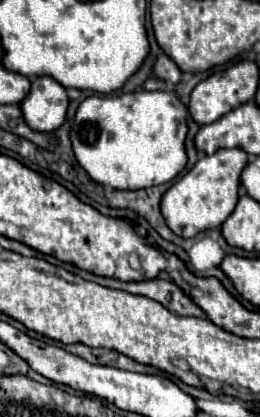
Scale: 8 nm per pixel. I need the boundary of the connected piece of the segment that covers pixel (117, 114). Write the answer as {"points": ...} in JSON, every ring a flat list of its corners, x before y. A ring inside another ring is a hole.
{"points":[[173,91,91,95,79,105,73,121,73,151,79,165,99,185,131,191,161,185,187,167,187,119,187,105]]}

